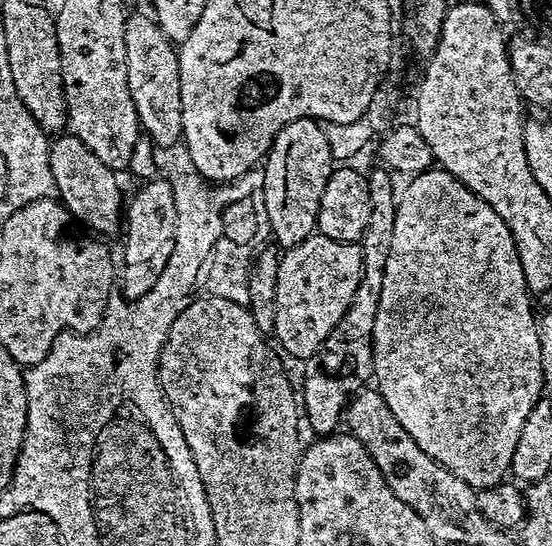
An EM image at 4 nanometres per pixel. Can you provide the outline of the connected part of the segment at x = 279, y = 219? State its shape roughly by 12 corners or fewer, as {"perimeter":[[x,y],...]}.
{"perimeter":[[315,118],[276,133],[262,163],[271,237],[317,229],[334,169]]}

